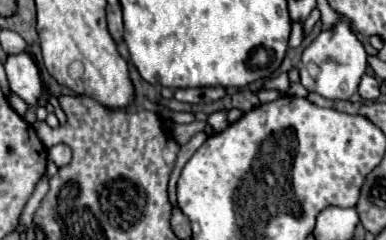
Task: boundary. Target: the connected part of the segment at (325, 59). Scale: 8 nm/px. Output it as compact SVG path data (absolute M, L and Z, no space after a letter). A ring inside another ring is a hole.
M343 20L337 26L333 26L331 30L321 32L305 48L305 52L301 56L301 62L303 62L303 66L299 70L301 72L301 84L309 92L317 92L317 94L321 94L323 98L329 98L329 100L349 100L357 92L359 80L365 74L367 52L363 48L363 44L355 38L355 34L351 30L351 24L347 20ZM309 62L315 62L319 66L319 76L317 78L309 76L309 72L307 72Z

